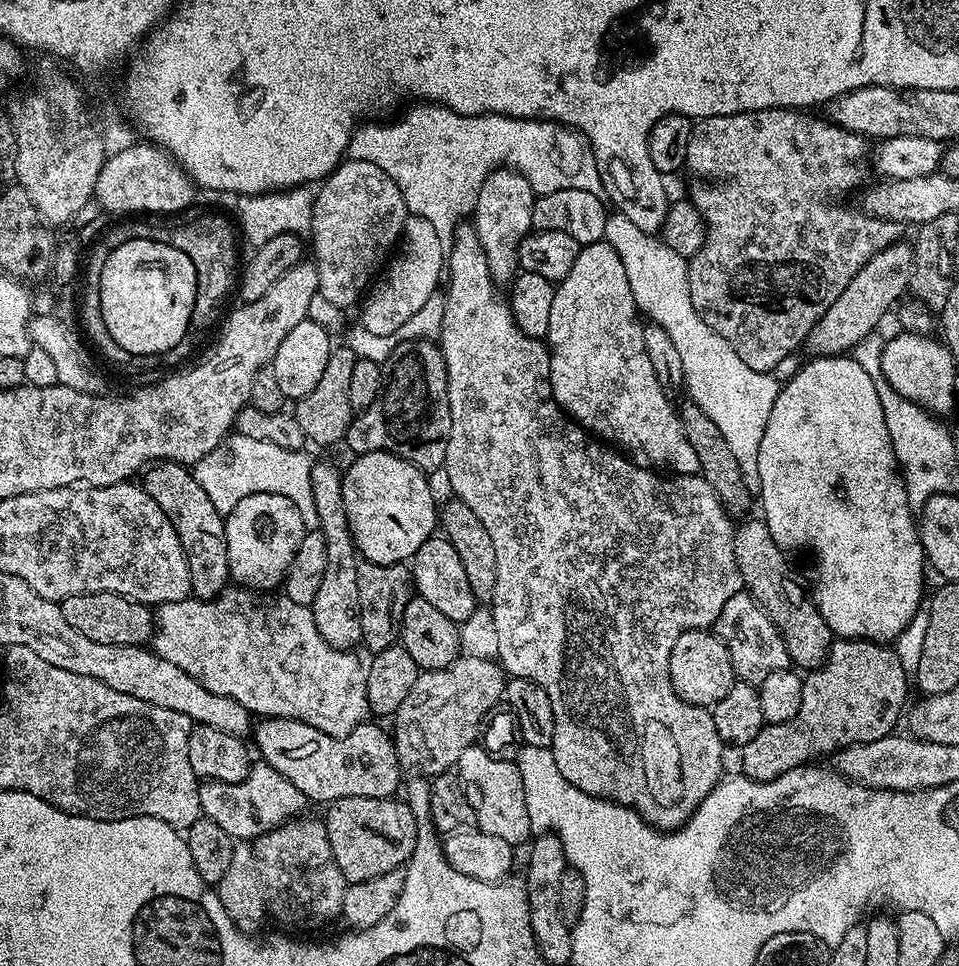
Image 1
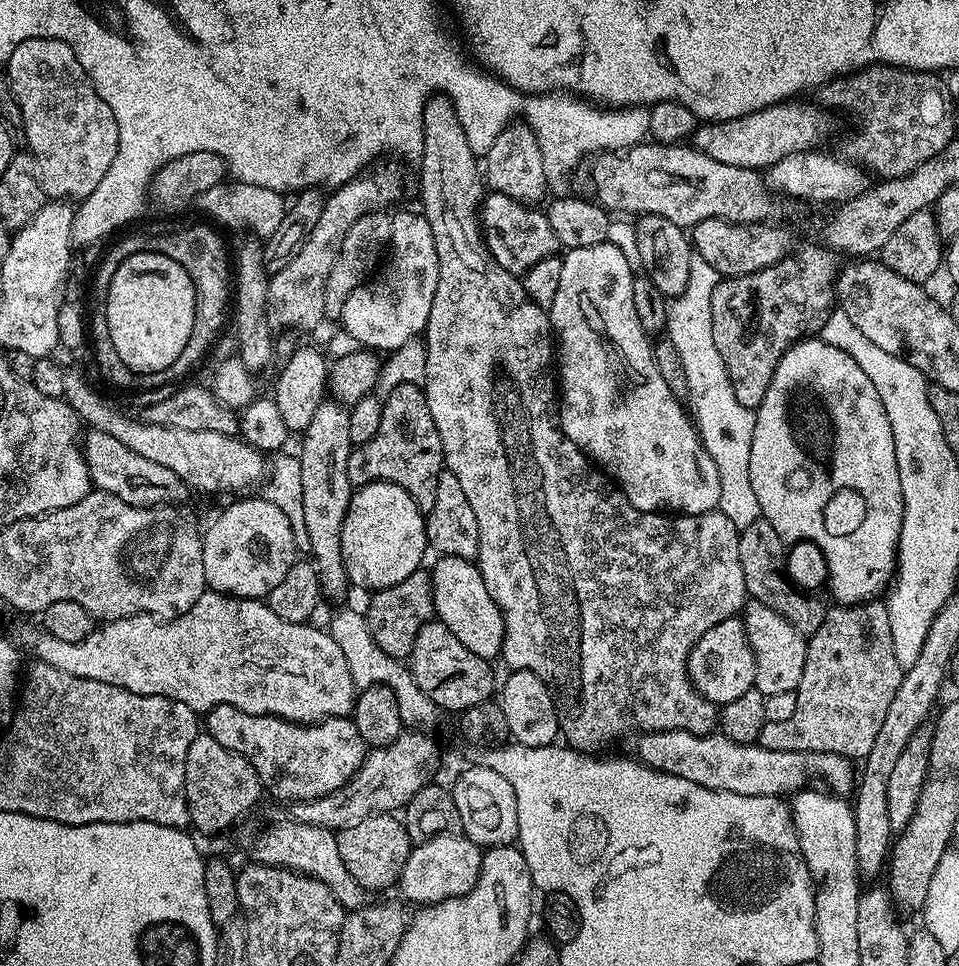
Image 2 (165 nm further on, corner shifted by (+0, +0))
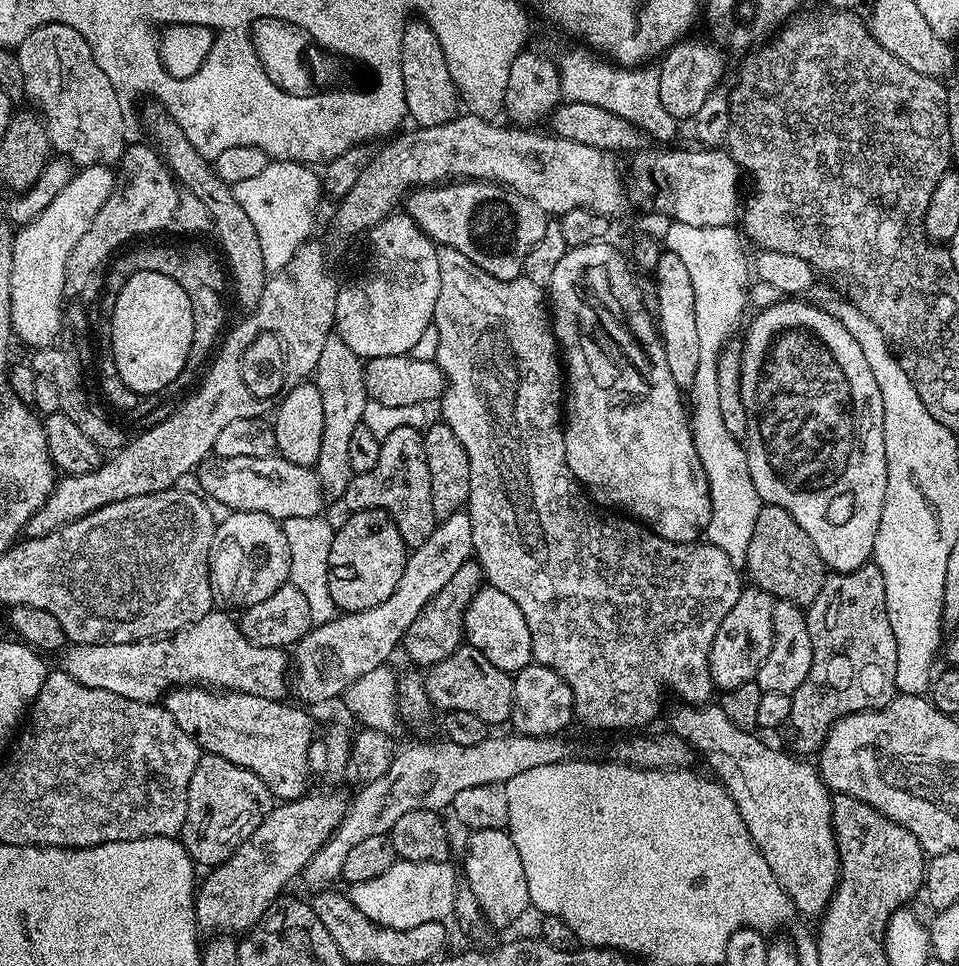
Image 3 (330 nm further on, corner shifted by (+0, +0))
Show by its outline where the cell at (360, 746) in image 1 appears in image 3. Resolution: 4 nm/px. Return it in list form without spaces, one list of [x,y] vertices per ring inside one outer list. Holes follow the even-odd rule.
[[[177,686],[163,697],[162,707],[172,715],[174,722],[178,722],[178,726],[182,726],[182,730],[186,730],[186,734],[194,738],[196,745],[207,755],[221,756],[258,774],[258,778],[262,778],[262,782],[271,790],[277,801],[287,802],[296,800],[309,791],[308,751],[318,728],[312,725],[312,720],[303,712],[303,707],[291,708],[284,703],[283,699],[258,698],[254,694],[213,690],[203,686]]]

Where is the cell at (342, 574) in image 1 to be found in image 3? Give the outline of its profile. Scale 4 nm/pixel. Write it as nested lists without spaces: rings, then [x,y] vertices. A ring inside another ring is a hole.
[[[338,334],[326,338],[326,346],[322,346],[322,354],[314,373],[318,394],[322,394],[322,447],[318,449],[314,467],[324,495],[328,498],[343,497],[354,475],[350,470],[350,437],[362,423],[369,402],[364,365],[362,357],[354,354],[354,350],[350,350],[350,346],[346,346]]]

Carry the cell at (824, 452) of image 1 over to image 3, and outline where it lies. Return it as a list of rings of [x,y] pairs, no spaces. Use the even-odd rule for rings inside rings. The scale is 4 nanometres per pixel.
[[[780,298],[777,304],[772,304],[769,308],[764,308],[752,320],[752,325],[748,328],[748,333],[744,336],[744,348],[740,352],[740,369],[742,370],[742,402],[746,406],[746,414],[748,415],[748,439],[746,441],[746,451],[748,454],[748,465],[750,466],[750,478],[754,482],[754,490],[758,490],[761,501],[774,506],[782,506],[782,510],[786,510],[786,514],[790,514],[794,518],[794,522],[798,522],[798,526],[802,526],[802,530],[806,530],[806,534],[810,534],[810,542],[814,542],[814,546],[818,550],[818,554],[824,559],[825,565],[832,572],[849,572],[850,570],[858,570],[863,564],[869,563],[873,559],[872,551],[874,550],[874,538],[878,534],[878,522],[882,518],[882,506],[886,502],[886,442],[884,441],[884,415],[882,414],[882,390],[878,390],[878,382],[874,382],[874,374],[870,370],[870,366],[866,363],[866,357],[862,354],[858,342],[854,342],[854,338],[850,338],[846,326],[842,326],[842,322],[838,322],[838,318],[830,318],[830,314],[826,314],[815,303],[807,304],[804,298]]]

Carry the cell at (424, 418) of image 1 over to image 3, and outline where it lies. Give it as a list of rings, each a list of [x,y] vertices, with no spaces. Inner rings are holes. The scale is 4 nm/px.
[[[412,427],[395,428],[389,436],[383,437],[374,470],[370,470],[366,474],[353,475],[352,481],[346,486],[342,497],[342,503],[348,507],[349,513],[365,512],[366,510],[387,512],[388,517],[398,526],[398,534],[402,534],[404,547],[409,550],[422,546],[430,538],[430,534],[433,534],[438,523],[432,509],[434,501],[430,499],[430,466],[426,466],[424,437],[419,427],[417,429]]]

